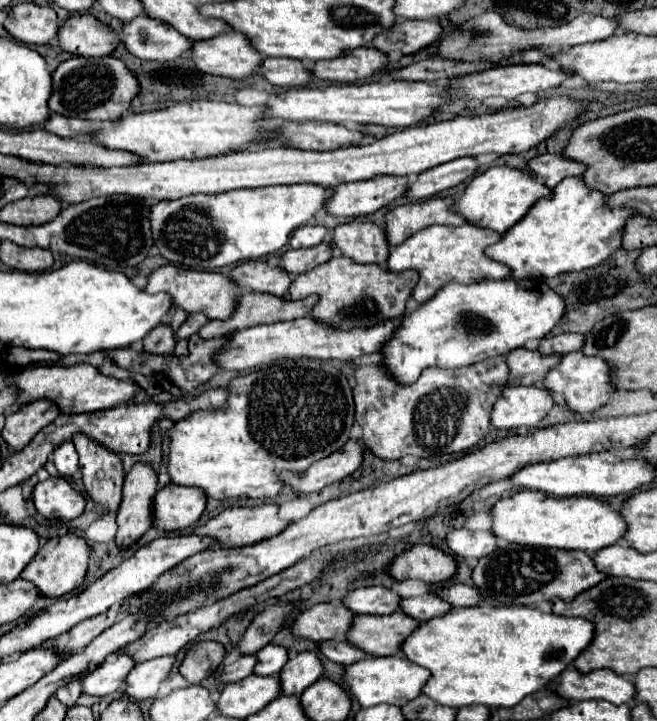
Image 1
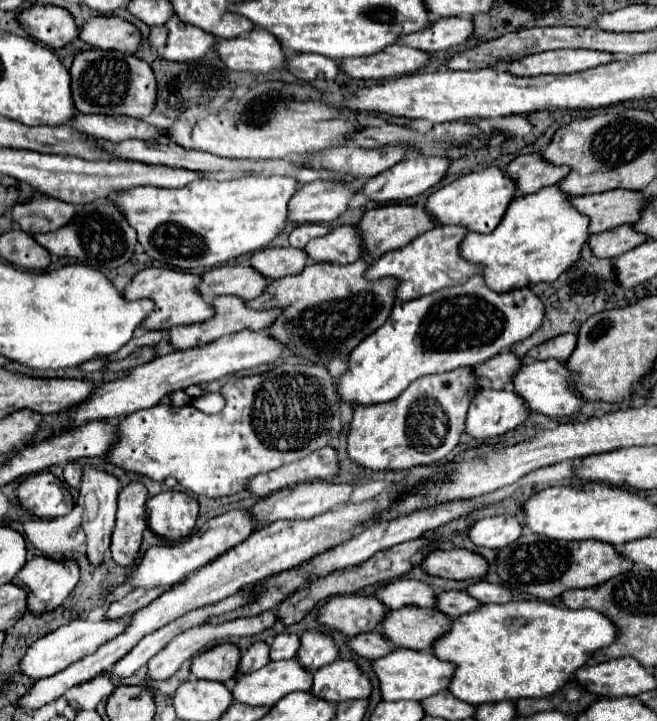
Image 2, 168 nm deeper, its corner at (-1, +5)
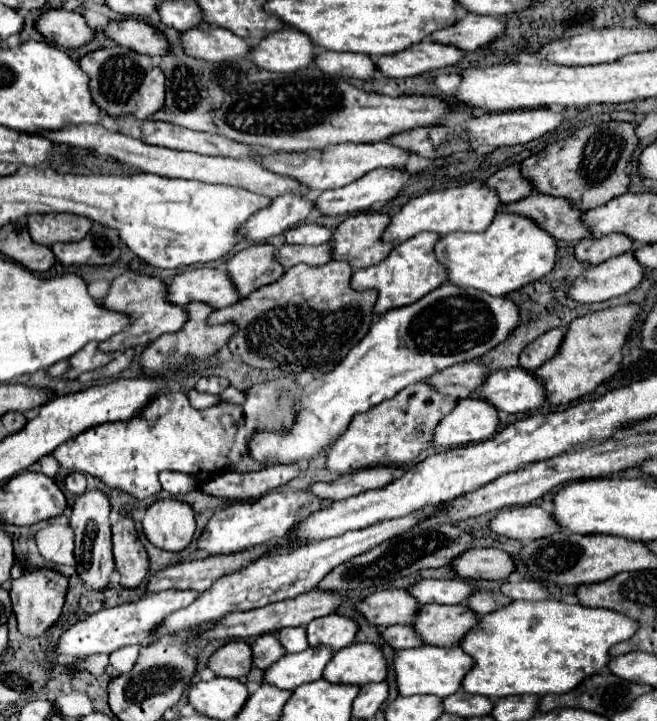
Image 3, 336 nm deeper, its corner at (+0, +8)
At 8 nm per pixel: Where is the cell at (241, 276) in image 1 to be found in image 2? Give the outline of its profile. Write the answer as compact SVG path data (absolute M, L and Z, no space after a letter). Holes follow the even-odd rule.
M221 265L201 275L201 283L197 285L197 291L205 299L211 299L211 295L235 295L247 301L259 297L265 291L267 283L269 281L263 279L263 275L257 275L253 267Z

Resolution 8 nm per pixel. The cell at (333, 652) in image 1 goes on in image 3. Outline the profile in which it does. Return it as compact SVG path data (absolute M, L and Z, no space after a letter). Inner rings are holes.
M390 626L380 630L380 638L392 646L394 650L400 648L412 648L412 646L420 646L422 640L414 634L414 630L410 626Z

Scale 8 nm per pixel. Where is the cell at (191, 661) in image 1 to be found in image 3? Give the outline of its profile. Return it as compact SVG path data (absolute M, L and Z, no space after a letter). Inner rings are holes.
M228 642L220 646L210 658L208 658L208 668L216 676L226 676L226 678L242 678L248 674L252 666L252 652L246 642Z

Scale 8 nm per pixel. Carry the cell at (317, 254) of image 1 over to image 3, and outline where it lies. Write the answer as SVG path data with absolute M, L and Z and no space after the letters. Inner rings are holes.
M256 244L236 252L228 260L228 274L240 292L240 298L248 296L260 286L278 280L286 268L276 260L276 248L272 244Z

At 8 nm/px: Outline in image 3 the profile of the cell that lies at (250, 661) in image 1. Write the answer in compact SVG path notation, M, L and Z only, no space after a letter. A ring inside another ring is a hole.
M262 634L252 644L252 664L260 670L266 670L270 664L274 664L284 654L286 652L278 644L278 638L274 634Z

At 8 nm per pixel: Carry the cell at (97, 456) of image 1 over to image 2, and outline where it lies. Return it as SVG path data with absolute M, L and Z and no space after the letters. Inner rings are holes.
M85 467L83 469L83 483L79 489L79 499L77 505L83 511L83 521L81 529L85 531L87 537L87 559L91 565L99 567L105 559L105 551L111 545L111 533L115 527L115 513L117 513L117 495L119 495L119 481L103 471L97 471L95 467Z

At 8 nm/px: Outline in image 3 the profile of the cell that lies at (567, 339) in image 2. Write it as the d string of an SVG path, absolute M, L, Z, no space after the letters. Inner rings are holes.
M552 328L550 332L542 334L534 344L528 344L520 354L520 366L526 370L538 370L544 362L556 356L560 350L560 344L564 340L564 332L560 328Z

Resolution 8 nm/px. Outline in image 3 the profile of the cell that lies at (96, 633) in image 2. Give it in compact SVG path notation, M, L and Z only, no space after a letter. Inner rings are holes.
M158 592L154 596L146 596L138 602L122 604L116 608L106 608L86 616L84 620L70 626L56 642L56 656L94 656L94 654L110 654L126 644L146 644L146 636L158 624L178 608L184 608L194 600L196 592Z

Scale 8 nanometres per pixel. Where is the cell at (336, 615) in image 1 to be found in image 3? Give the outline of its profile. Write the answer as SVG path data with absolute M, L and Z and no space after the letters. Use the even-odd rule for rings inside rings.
M378 590L356 602L354 608L372 626L384 628L392 624L410 624L418 610L418 602L408 590Z

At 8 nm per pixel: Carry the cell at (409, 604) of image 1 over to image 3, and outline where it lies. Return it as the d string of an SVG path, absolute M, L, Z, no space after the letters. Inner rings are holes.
M480 590L472 592L472 594L466 598L466 606L468 606L472 612L476 612L478 616L488 614L488 612L492 612L492 610L498 610L500 606L504 606L504 604L508 604L508 602L510 602L510 598L508 598L508 596L502 596L500 592L480 592Z

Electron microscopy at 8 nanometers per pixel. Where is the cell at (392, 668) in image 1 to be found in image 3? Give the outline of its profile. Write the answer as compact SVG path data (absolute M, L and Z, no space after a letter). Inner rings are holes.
M418 646L408 650L398 650L394 656L394 674L398 684L400 696L412 696L412 694L432 694L432 696L450 696L454 694L462 678L472 666L472 658L464 654L458 646L454 648L440 648L440 646Z

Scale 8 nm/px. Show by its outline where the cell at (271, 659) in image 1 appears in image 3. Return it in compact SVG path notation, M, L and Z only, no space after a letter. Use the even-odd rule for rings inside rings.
M282 628L276 636L280 644L286 648L286 652L302 652L308 648L304 628Z

